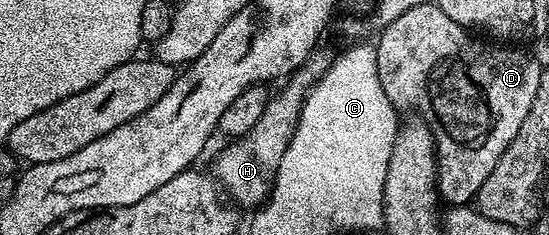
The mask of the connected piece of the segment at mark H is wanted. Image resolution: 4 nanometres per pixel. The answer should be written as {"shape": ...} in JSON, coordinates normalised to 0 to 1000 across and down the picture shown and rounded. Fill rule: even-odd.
{"shape":[[[588,204],[570,213],[561,251],[512,362],[519,366],[505,400],[497,396],[490,413],[470,528],[463,528],[463,545],[455,545],[455,562],[444,583],[417,600],[415,626],[395,664],[392,770],[432,881],[466,885],[490,838],[503,719],[510,711],[514,664],[532,591],[532,570],[539,557],[541,523],[546,519],[546,481],[554,455],[554,426],[561,413],[561,387],[605,285],[607,260],[607,234],[597,234]]]}

